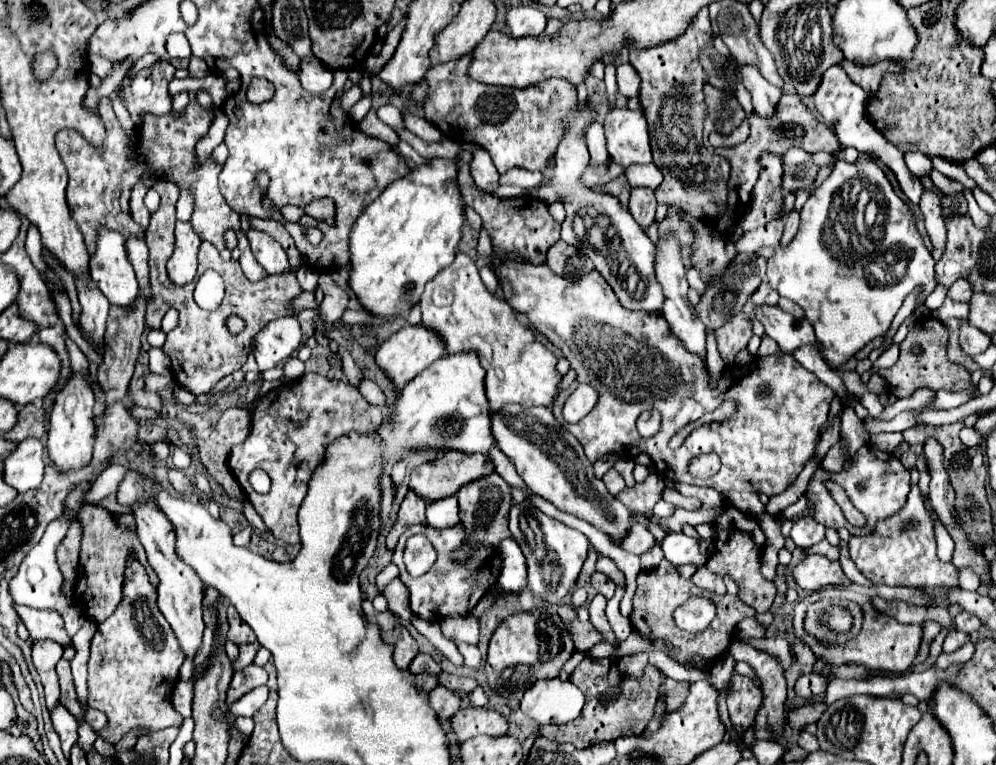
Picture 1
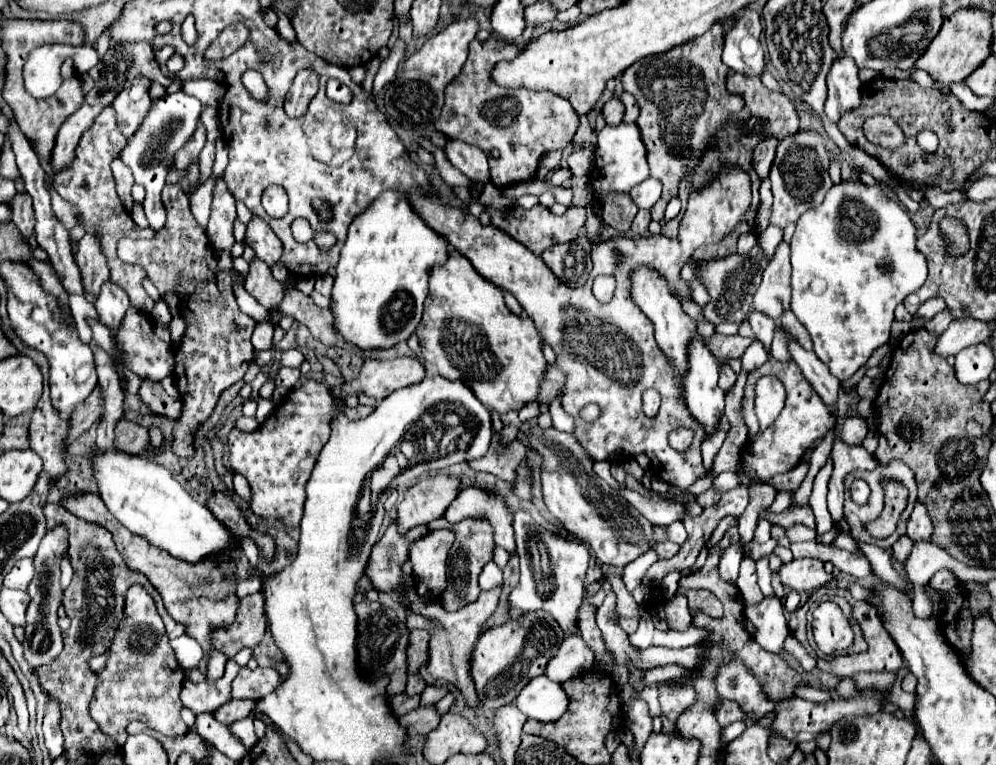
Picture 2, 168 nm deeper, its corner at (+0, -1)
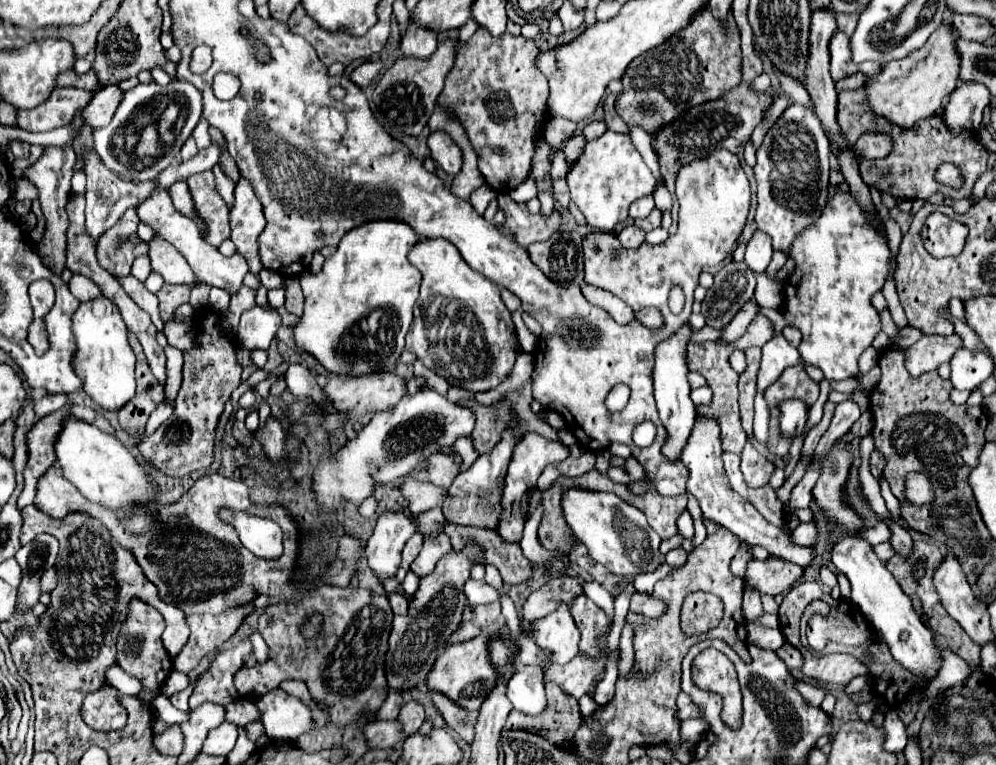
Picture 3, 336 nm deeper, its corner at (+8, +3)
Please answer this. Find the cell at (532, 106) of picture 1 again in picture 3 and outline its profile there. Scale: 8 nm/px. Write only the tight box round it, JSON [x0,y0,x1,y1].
[438,29,548,193]

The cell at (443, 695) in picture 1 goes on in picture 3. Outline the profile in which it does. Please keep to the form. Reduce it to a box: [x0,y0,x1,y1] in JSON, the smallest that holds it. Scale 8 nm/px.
[364,721,404,749]

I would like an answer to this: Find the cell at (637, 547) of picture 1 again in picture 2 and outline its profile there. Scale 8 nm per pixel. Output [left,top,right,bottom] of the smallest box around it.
[650,541,678,559]

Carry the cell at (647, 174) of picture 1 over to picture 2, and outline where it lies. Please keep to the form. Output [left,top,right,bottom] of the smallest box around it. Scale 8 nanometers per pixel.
[630,177,662,209]

